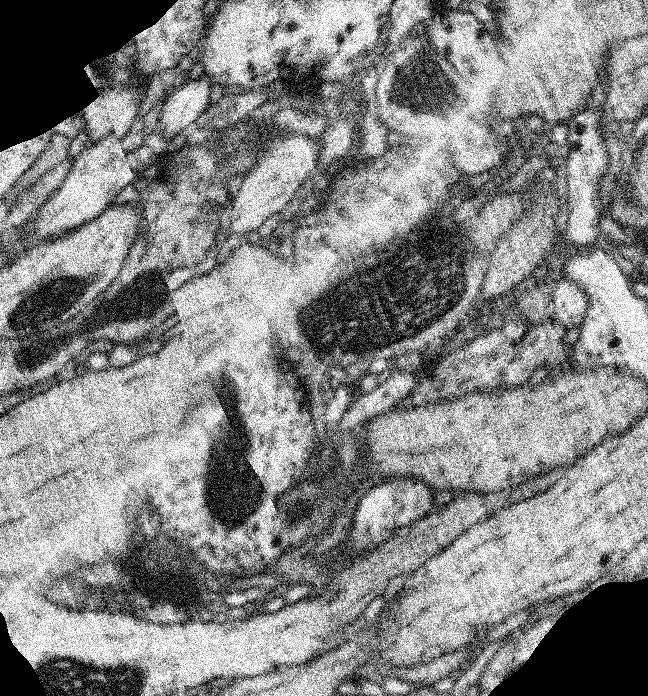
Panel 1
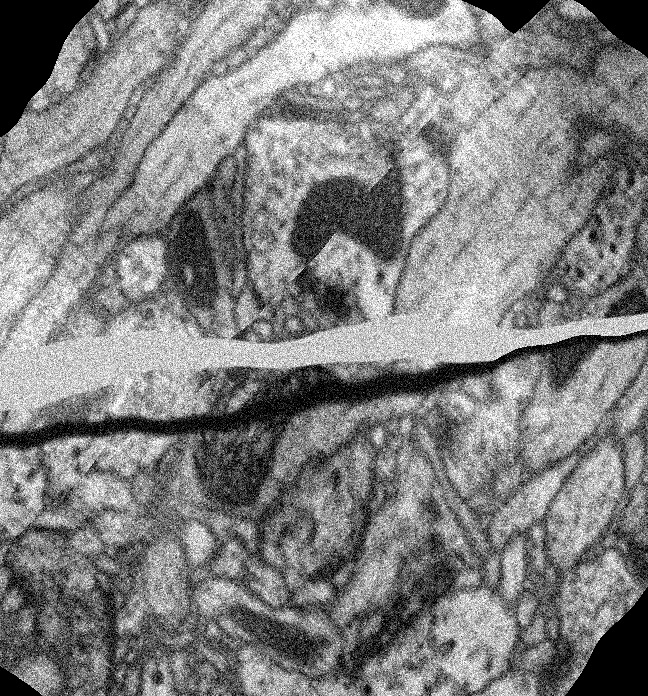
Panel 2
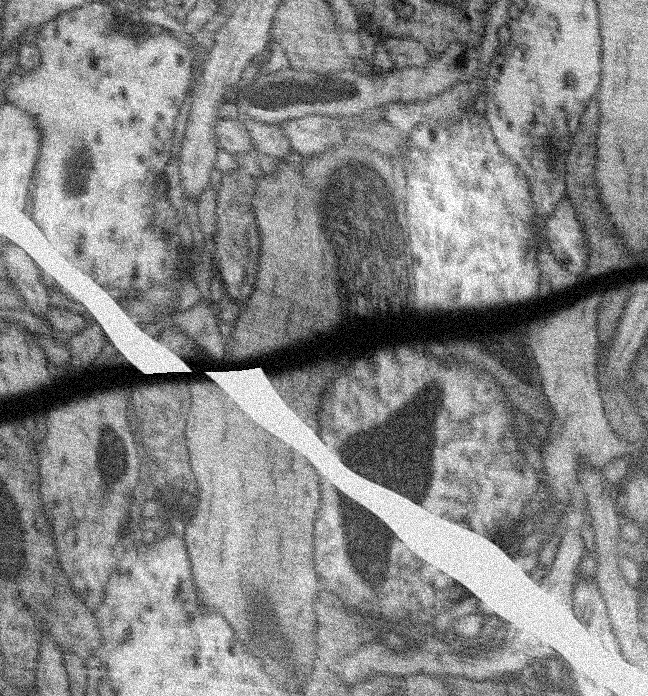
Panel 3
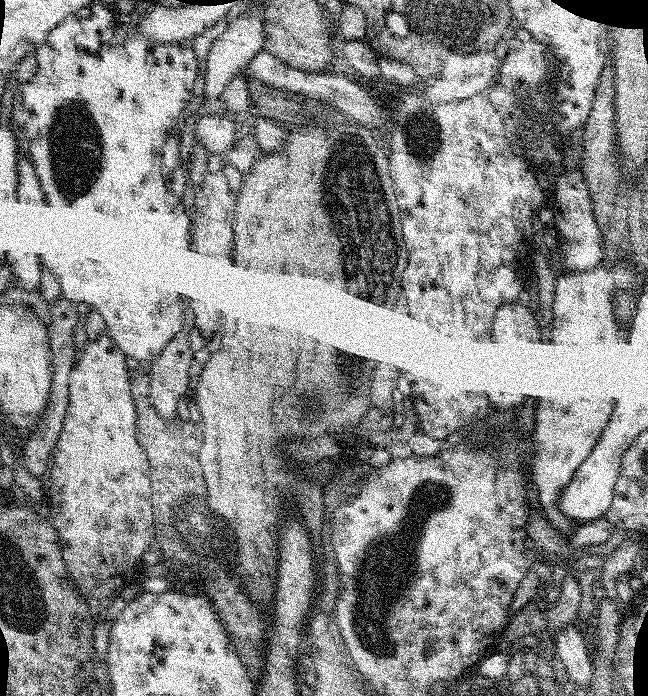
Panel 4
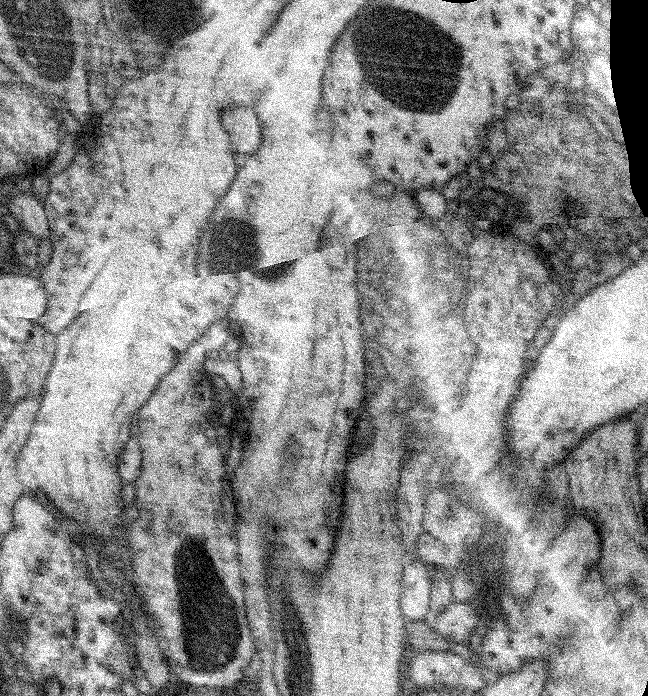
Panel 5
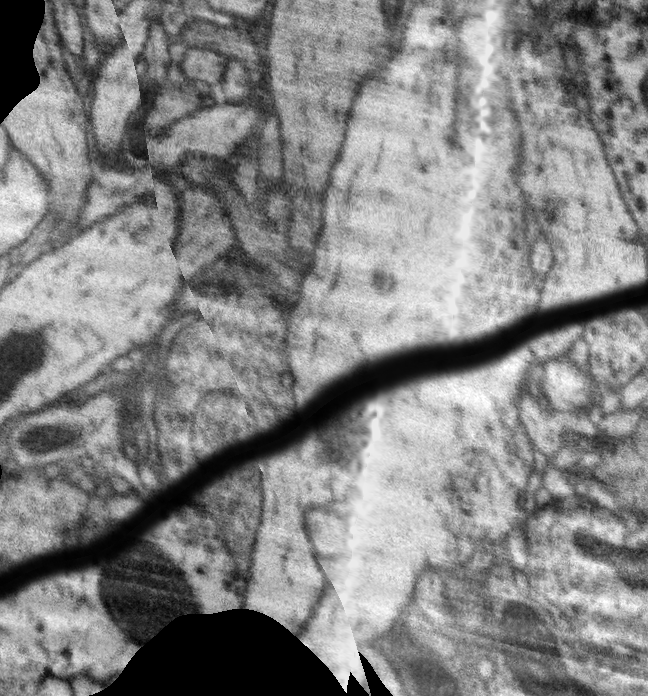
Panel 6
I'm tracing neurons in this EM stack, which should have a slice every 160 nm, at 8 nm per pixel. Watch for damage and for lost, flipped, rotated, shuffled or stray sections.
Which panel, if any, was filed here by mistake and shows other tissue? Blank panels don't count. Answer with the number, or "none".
none

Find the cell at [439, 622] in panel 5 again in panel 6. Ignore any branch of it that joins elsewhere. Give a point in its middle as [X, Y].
[203, 63]

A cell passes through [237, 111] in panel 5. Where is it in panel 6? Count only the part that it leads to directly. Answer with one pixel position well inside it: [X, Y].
[328, 530]

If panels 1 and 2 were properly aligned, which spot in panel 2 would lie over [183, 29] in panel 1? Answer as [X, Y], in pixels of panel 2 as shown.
[555, 598]

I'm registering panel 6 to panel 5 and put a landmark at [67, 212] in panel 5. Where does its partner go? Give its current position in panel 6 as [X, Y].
[521, 467]

